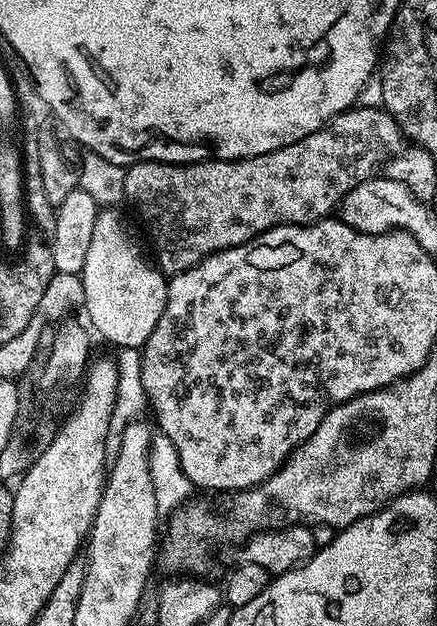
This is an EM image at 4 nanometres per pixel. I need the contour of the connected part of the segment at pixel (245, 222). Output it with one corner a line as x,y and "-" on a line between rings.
354,105
352,110
335,116
329,122
325,123
323,128
311,132
311,136
303,136
303,140
295,140
295,144
287,144
287,148
279,148
275,152
263,152
259,156
250,158
232,158
231,160
219,160
214,158
207,162
137,162
128,167
125,171
125,197
126,203
133,205
137,209
139,217
145,221
145,226
149,229
149,238
153,241
153,250
157,253
155,257
156,265
161,273
166,276
182,274
184,270
189,270
195,264
199,264
207,256
211,256
220,250
235,248
241,246
244,242
250,242
255,236
267,232
272,226
311,226
315,222
324,222
340,207
343,199
360,182
366,182
378,173
377,170
386,165
390,160
402,153
407,139
401,133
399,124
393,119
393,115
388,110
380,106
362,106

